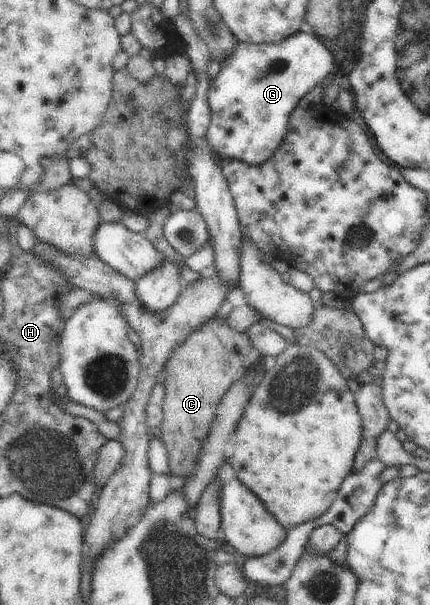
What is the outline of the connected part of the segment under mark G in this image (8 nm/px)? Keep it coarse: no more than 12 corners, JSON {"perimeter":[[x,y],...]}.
{"perimeter":[[301,31],[241,42],[213,79],[206,138],[265,165],[301,101],[337,73]]}

